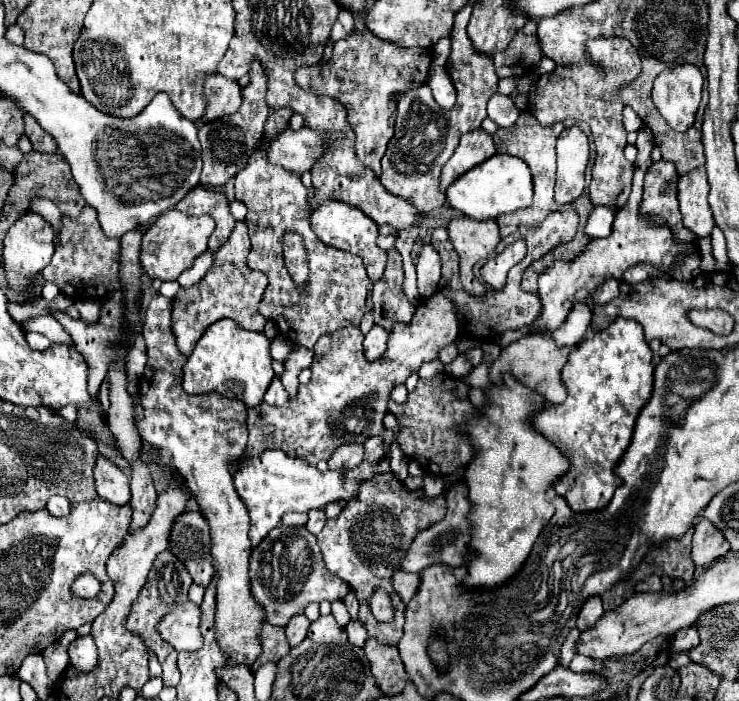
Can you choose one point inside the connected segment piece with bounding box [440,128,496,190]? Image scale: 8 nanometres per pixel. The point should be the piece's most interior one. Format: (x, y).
(474, 148)

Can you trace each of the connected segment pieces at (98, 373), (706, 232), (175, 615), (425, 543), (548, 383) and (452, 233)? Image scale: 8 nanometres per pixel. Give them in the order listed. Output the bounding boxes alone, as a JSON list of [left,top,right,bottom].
[[50,290,124,396],[678,168,714,238],[158,602,202,650],[400,482,470,572],[490,334,576,404],[446,216,500,298]]

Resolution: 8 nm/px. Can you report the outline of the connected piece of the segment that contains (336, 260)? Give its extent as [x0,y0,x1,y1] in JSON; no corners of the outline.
[234,148,373,348]

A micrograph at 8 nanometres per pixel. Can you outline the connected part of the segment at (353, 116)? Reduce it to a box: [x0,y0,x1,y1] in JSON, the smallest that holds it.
[296,30,432,174]

